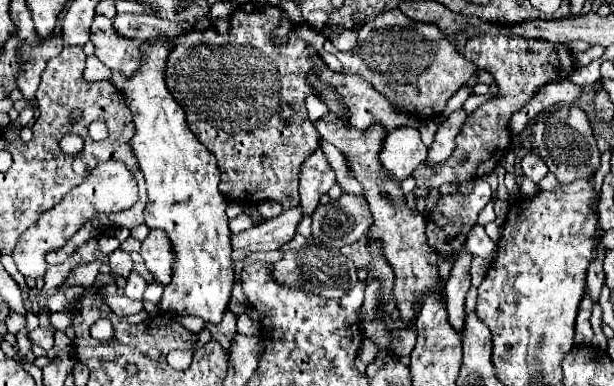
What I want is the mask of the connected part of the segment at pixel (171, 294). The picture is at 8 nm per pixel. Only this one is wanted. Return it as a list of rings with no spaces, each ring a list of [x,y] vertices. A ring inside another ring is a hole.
[[[169,38],[159,44],[145,46],[141,70],[133,78],[125,80],[123,86],[135,124],[131,146],[147,182],[149,200],[143,212],[145,224],[167,234],[175,256],[173,278],[171,284],[165,286],[159,308],[161,314],[167,316],[193,314],[205,322],[219,324],[229,308],[235,286],[231,232],[229,218],[225,214],[229,200],[217,188],[221,178],[215,156],[189,130],[183,108],[173,100],[163,82],[167,54]]]

